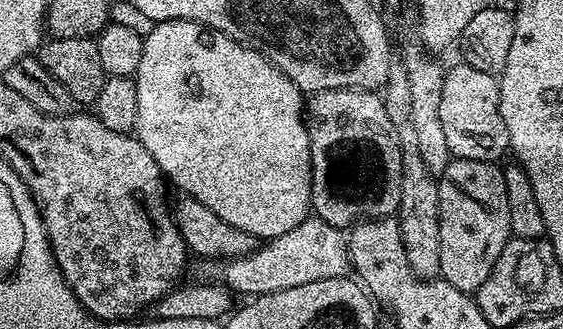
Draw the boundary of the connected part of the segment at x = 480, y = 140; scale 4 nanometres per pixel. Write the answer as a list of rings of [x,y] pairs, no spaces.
[[[466,64],[449,66],[445,71],[443,80],[443,96],[439,96],[439,124],[443,126],[443,133],[447,140],[447,148],[453,158],[466,158],[467,160],[483,160],[484,162],[500,163],[501,157],[509,150],[509,137],[507,128],[499,112],[501,99],[501,84],[494,75],[481,72]]]

